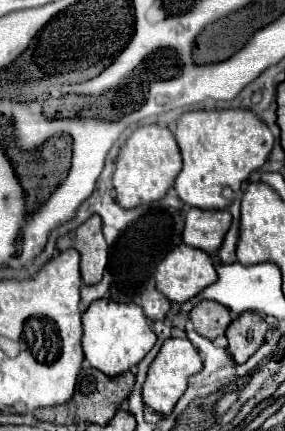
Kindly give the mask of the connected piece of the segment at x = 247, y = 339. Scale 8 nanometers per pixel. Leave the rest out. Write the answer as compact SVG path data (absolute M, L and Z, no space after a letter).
M243 312L227 328L229 352L237 364L251 358L265 340L267 322L257 312Z

